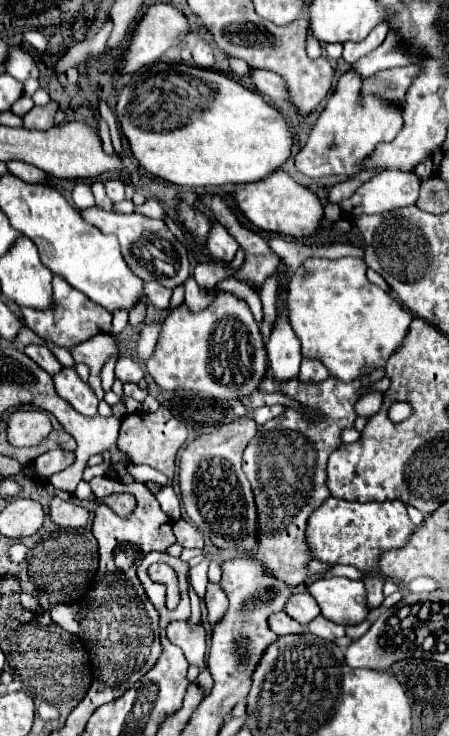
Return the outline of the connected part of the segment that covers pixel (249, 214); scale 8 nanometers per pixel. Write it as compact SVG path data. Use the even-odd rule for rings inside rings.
M275 170L275 174L269 174L265 180L259 180L259 182L233 186L229 194L233 196L233 204L237 206L237 210L245 218L249 218L257 228L273 230L289 236L305 236L305 238L319 234L319 226L323 218L323 206L319 198L311 190L299 186L283 170Z

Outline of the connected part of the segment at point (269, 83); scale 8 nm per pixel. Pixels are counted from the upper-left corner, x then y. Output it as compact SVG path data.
M253 68L249 78L263 96L267 96L271 100L285 100L287 98L287 88L285 88L285 82L279 74L269 72L269 70Z

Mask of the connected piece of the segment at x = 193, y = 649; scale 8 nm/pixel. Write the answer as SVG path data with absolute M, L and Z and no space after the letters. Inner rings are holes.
M173 622L167 628L167 638L183 650L189 664L195 664L199 668L197 682L203 688L207 688L207 692L209 692L213 686L213 680L205 666L205 630L203 630L203 626L197 626L195 630L191 630L187 626L187 622Z

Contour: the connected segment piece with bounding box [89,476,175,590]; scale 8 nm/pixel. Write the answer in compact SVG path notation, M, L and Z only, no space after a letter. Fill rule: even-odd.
M101 476L101 478L93 478L89 484L91 484L91 490L93 490L93 494L97 498L107 496L107 494L115 494L115 492L129 492L129 494L135 494L135 498L137 498L137 508L135 508L135 512L129 518L119 518L111 508L99 506L97 512L95 512L95 518L93 518L93 536L99 542L99 570L97 570L97 574L105 574L105 572L123 574L131 582L131 588L141 590L139 578L137 578L137 572L135 572L137 564L147 552L163 550L163 548L167 548L167 546L171 546L175 542L173 530L171 530L171 520L163 514L163 510L159 508L159 502L155 500L155 496L151 496L151 492L147 488L143 488L141 482L123 484L123 482L115 482L115 478L103 478ZM123 544L131 546L131 550L133 550L133 564L129 566L127 572L119 570L117 564L115 564L117 550Z

